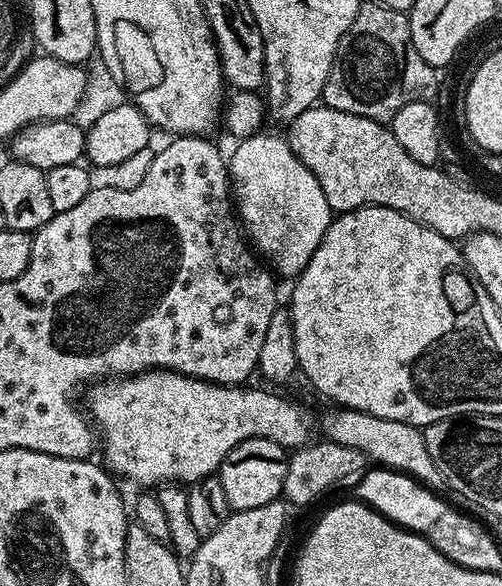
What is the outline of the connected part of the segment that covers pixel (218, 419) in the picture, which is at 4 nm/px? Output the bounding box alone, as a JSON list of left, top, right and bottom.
[88,369,316,489]

